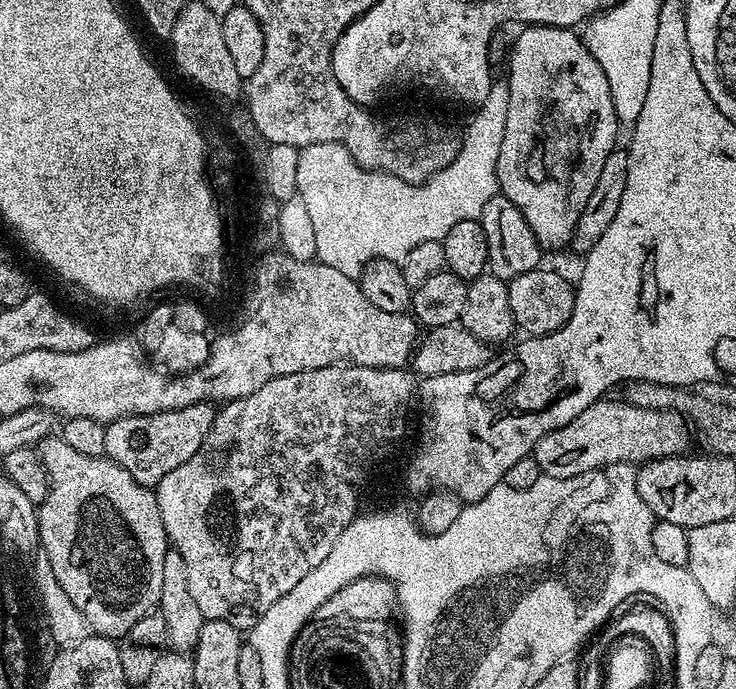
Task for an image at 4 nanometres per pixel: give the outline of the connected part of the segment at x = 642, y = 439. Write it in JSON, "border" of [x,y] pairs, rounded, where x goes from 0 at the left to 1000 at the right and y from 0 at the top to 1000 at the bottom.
{"border":[[[842,578],[826,579],[807,582],[785,607],[728,643],[726,666],[738,689],[768,697],[832,673],[868,676],[880,668],[928,662],[942,649],[943,627],[928,602],[909,595],[874,594]]]}

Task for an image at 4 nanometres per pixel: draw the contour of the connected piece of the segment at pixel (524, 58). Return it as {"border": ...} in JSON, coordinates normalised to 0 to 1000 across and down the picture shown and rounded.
{"border":[[[717,38],[713,41],[717,42],[702,55],[701,65],[696,70],[696,89],[690,93],[688,194],[682,200],[682,218],[674,226],[671,248],[674,248],[674,261],[679,266],[678,283],[688,286],[693,293],[698,293],[698,299],[704,299],[709,305],[715,322],[726,334],[726,343],[735,361],[766,358],[770,361],[776,356],[777,343],[783,337],[785,319],[791,316],[791,311],[802,293],[802,282],[807,282],[807,270],[813,270],[813,253],[818,253],[818,239],[822,238],[823,229],[838,213],[837,183],[840,184],[840,173],[830,134],[829,110],[822,94],[810,87],[795,60],[787,51],[785,54],[781,52],[784,48],[779,42],[746,41],[743,38]]]}

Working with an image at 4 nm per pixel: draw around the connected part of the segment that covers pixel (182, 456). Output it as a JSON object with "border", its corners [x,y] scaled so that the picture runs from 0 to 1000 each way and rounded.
{"border":[[[287,585],[260,586],[242,595],[211,598],[197,604],[168,604],[141,623],[141,662],[166,676],[190,702],[211,705],[231,682],[264,665],[269,647],[285,630],[295,594]]]}

